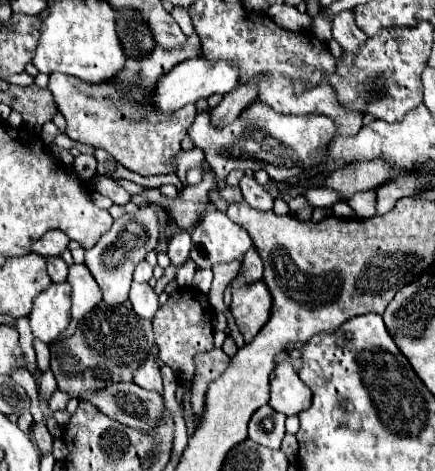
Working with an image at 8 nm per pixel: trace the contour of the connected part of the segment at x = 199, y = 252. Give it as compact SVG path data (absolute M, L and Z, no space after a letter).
M210 209L192 229L190 257L200 269L210 269L218 263L242 261L250 247L252 241L240 225L230 221L226 213Z

